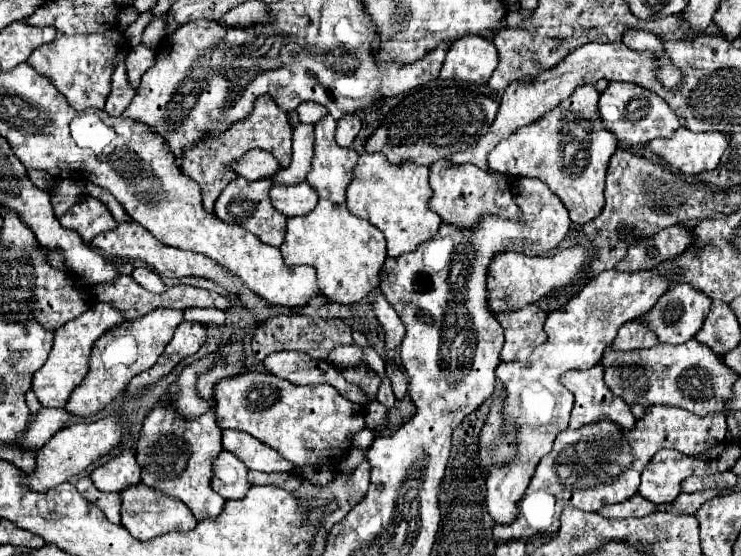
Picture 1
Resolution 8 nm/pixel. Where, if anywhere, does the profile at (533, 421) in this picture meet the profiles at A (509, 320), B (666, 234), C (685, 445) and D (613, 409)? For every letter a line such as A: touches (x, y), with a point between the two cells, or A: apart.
A: touches (536, 346)
B: touches (636, 271)
C: touches (530, 480)
D: touches (570, 390)

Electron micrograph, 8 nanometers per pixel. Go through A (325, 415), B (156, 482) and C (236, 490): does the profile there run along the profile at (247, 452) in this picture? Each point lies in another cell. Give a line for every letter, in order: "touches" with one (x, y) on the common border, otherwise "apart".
A: touches (263, 442)
B: touches (221, 440)
C: touches (237, 457)

